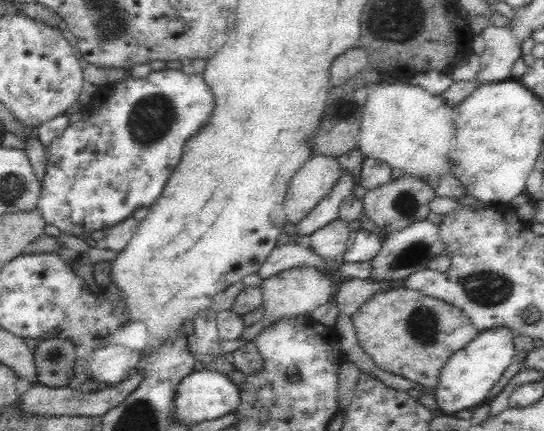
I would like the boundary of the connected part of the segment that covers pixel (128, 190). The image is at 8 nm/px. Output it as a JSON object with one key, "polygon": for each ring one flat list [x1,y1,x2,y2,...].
{"polygon":[[163,69,160,71,151,71,144,78,122,78,121,84,112,88,104,89,96,95,94,103,82,111,82,118,69,125,60,137,56,137,46,150,46,175,41,183,41,195,37,203,37,209,48,225,58,227,61,233,84,237,86,233,92,233,97,229,106,229,111,225,120,223,123,219,132,216,132,212,138,207,149,208,160,195,165,181,172,173,172,170,181,158,183,145,185,141,197,132,197,129,208,119,209,113,214,109,214,96,210,88,204,83,201,74,187,75,182,70]]}

